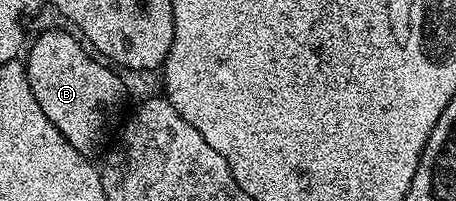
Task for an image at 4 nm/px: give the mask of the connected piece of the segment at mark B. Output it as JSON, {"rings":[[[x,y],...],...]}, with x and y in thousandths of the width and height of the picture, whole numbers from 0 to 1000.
{"rings":[[[154,149],[147,154],[103,154],[96,174],[79,184],[68,259],[64,259],[66,234],[57,259],[59,294],[55,274],[59,398],[72,443],[72,483],[81,483],[81,522],[90,522],[90,562],[99,562],[99,582],[107,582],[107,602],[116,602],[116,622],[125,622],[125,642],[143,682],[143,701],[151,721],[160,721],[160,741],[169,741],[169,761],[193,781],[211,781],[208,771],[217,766],[224,776],[237,746],[239,697],[263,607],[261,567],[270,552],[270,393],[261,378],[268,368],[259,348],[246,343],[232,308],[211,289]]]}

